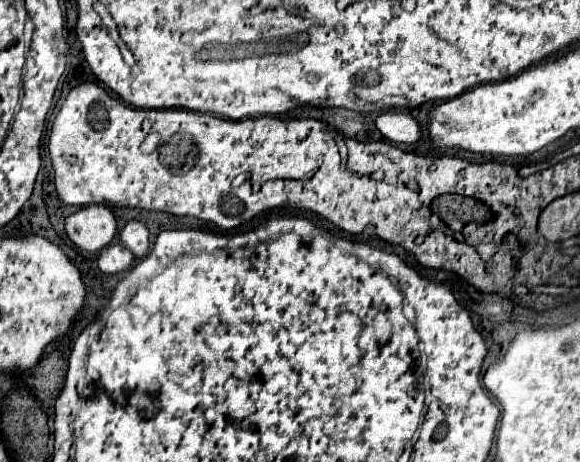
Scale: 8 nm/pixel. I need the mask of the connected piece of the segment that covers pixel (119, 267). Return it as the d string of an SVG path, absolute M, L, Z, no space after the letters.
M113 243L111 247L101 251L99 257L99 269L107 275L117 275L117 273L127 273L133 267L135 255L129 253L129 249L125 249L121 243Z

